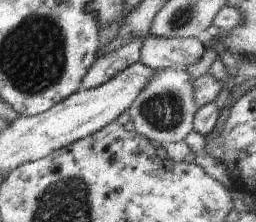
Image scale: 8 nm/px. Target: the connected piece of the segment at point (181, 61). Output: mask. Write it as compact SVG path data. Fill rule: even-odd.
M150 34L144 40L140 61L156 71L169 67L185 69L189 64L199 62L206 47L204 38L167 38Z

